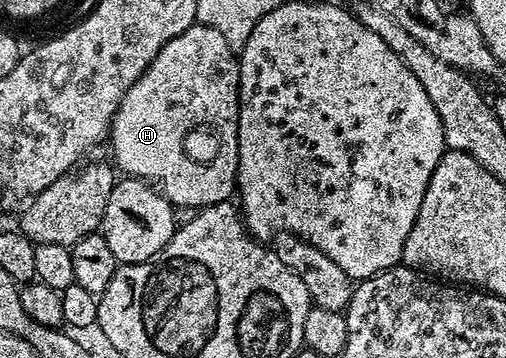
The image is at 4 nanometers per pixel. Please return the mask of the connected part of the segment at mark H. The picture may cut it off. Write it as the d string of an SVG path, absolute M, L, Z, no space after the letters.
M198 22L191 24L189 30L177 34L177 38L165 42L165 46L161 46L157 58L153 58L153 62L143 71L141 78L137 78L137 82L133 82L133 86L129 86L129 90L121 98L115 111L115 117L111 119L109 144L110 140L111 148L115 151L114 167L128 177L146 180L175 208L195 207L201 209L205 206L213 206L217 202L231 200L236 195L239 179L239 62L236 49L231 48L229 42L225 42L224 36L218 30L213 30L213 26L205 26Z

